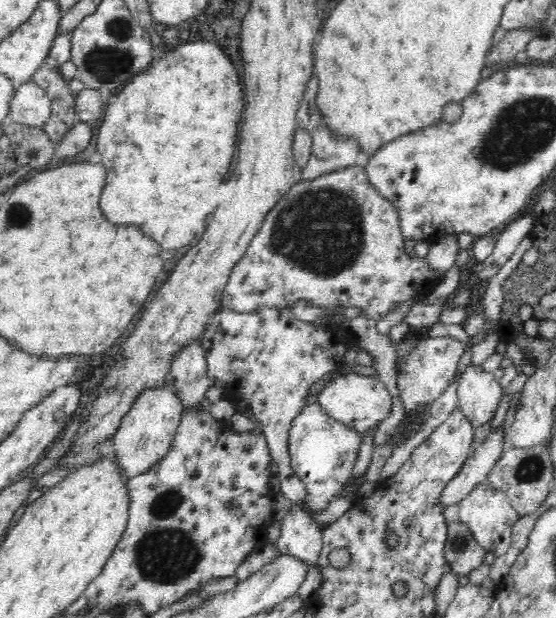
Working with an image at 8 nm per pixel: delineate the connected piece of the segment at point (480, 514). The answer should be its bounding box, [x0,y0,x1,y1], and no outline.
[457,482,521,557]

